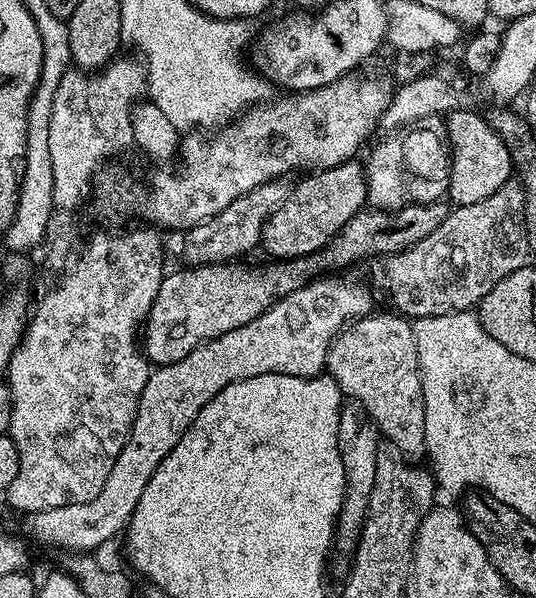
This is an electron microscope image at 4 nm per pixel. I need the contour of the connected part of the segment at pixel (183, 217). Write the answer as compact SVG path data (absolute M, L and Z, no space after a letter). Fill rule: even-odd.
M348 75L337 79L333 83L329 83L325 87L320 89L309 89L306 93L292 92L290 95L283 95L280 101L272 100L270 103L260 103L258 105L251 106L250 109L239 114L238 118L214 131L191 131L182 138L181 141L181 157L187 160L187 166L184 167L183 173L155 173L151 177L151 182L147 185L147 190L144 191L141 186L135 185L135 181L131 177L126 177L125 174L119 174L117 170L111 169L100 172L96 176L93 182L93 199L95 205L100 209L99 213L107 221L123 221L131 212L140 209L143 212L144 222L154 223L160 230L168 231L167 229L180 229L180 231L186 231L197 227L198 225L204 225L209 219L213 219L213 215L217 215L221 211L225 211L225 207L229 207L229 203L233 203L233 199L241 199L249 191L253 191L257 187L261 187L265 183L270 181L277 181L286 178L286 173L295 173L298 169L302 171L318 171L320 169L332 169L334 165L340 165L342 161L354 158L355 152L362 147L365 139L378 128L380 117L384 111L386 111L391 98L391 91L388 90L386 85L379 81L367 81L357 75Z

